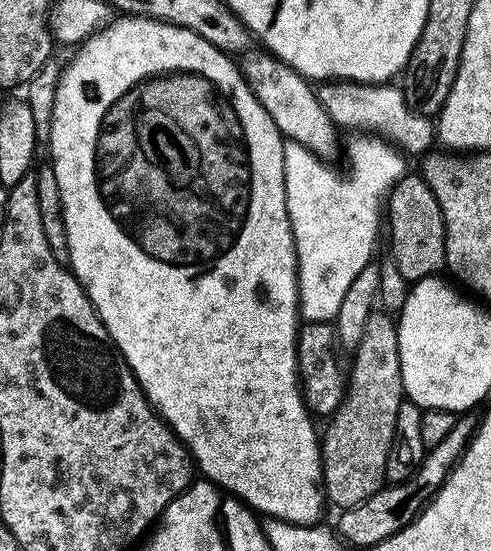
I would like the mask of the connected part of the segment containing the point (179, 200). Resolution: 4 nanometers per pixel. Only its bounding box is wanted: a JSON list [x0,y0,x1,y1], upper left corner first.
[49,16,325,526]

